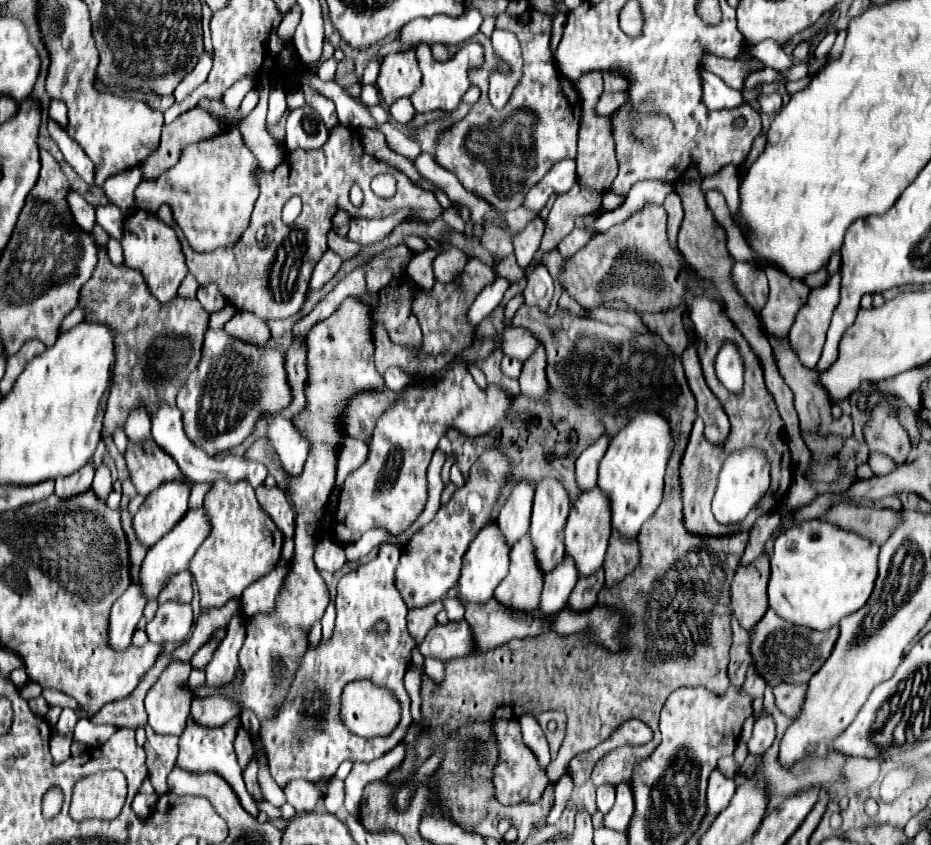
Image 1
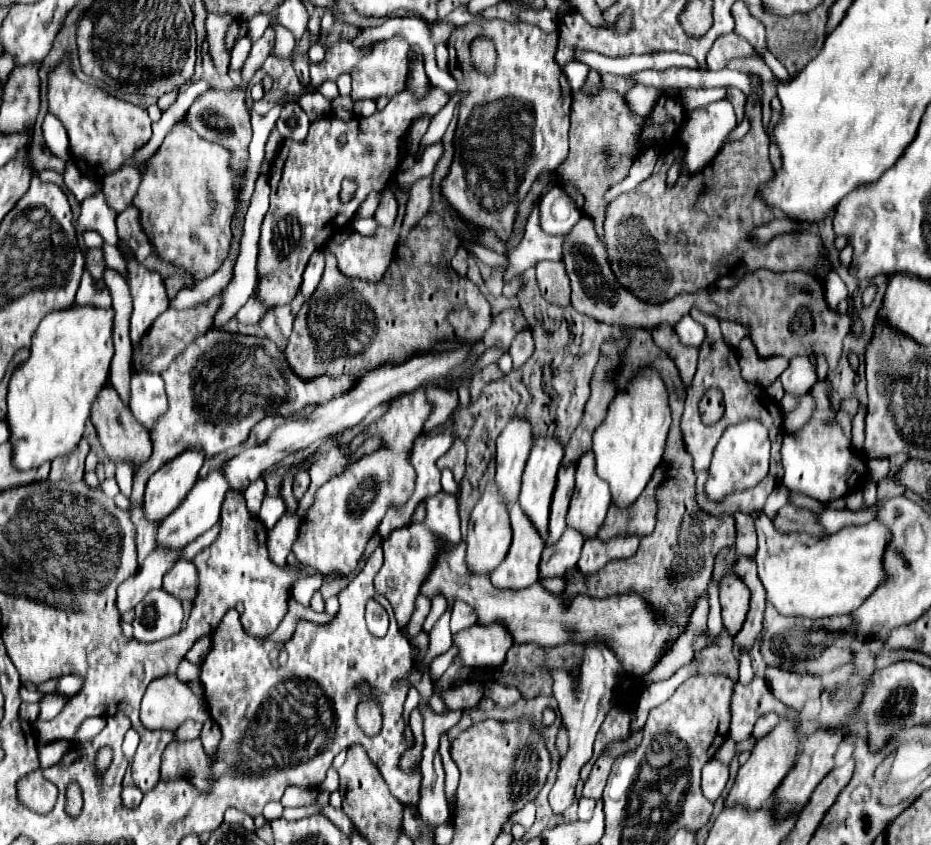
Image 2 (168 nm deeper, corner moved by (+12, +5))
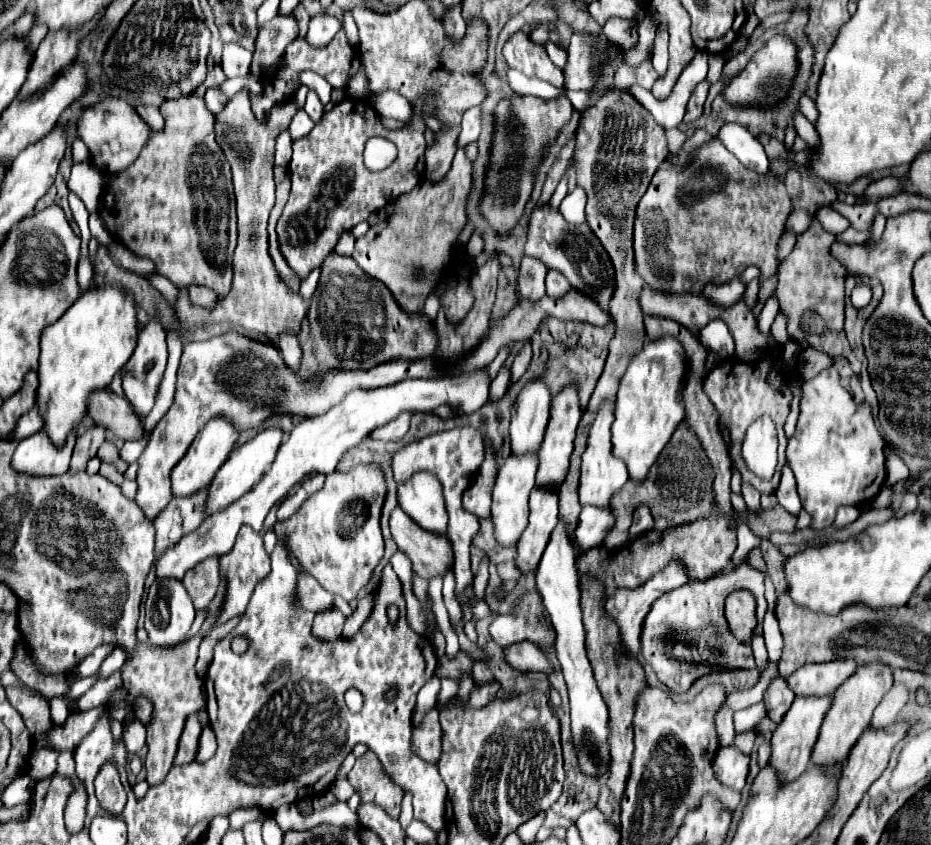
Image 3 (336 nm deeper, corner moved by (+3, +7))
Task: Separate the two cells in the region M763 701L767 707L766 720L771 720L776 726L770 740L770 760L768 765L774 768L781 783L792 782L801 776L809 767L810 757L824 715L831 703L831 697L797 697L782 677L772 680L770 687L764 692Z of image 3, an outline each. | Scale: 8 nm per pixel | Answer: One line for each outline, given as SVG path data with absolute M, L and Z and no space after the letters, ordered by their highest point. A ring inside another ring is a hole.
M779 677L772 680L763 696L767 707L766 720L771 720L775 724L780 723L796 697L784 678Z
M828 696L796 697L788 712L784 714L782 721L777 724L769 743L770 748L772 748L772 754L770 754L767 766L774 768L781 783L792 782L798 779L806 771L806 768L809 767L812 750L830 703L831 697Z

